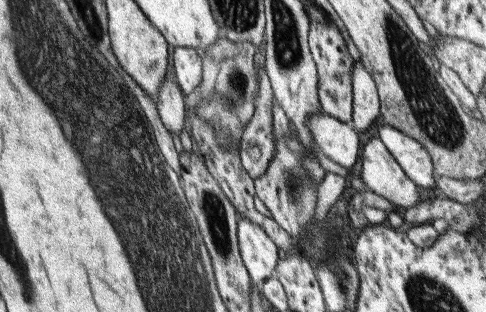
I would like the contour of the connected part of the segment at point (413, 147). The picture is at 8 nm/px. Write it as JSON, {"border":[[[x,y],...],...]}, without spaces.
{"border":[[[381,126],[377,138],[387,146],[387,150],[391,152],[391,156],[395,158],[395,162],[401,166],[409,180],[427,190],[437,186],[431,156],[417,140],[391,126]]]}

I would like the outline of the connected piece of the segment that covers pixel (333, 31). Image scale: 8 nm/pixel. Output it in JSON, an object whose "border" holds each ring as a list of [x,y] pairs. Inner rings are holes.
{"border":[[[303,2],[303,8],[309,16],[309,32],[307,32],[307,44],[309,44],[309,52],[311,52],[311,60],[317,66],[317,76],[319,76],[319,104],[321,104],[321,112],[329,114],[345,124],[351,124],[351,114],[353,114],[353,86],[351,86],[351,72],[355,62],[351,60],[351,56],[345,50],[343,38],[337,30],[337,26],[333,24],[333,20],[329,18],[329,14],[325,10],[321,10],[315,2]]]}

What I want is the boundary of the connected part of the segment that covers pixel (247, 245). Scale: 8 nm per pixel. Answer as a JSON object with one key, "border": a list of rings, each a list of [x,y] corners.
{"border":[[[237,214],[237,244],[243,268],[251,282],[261,288],[263,280],[271,278],[277,264],[277,244],[265,234],[265,230],[253,220]]]}

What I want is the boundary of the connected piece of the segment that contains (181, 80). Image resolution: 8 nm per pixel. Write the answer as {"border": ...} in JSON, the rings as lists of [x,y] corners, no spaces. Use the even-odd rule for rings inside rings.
{"border":[[[175,48],[171,54],[175,80],[185,96],[191,96],[191,90],[201,80],[201,54],[189,48]]]}

